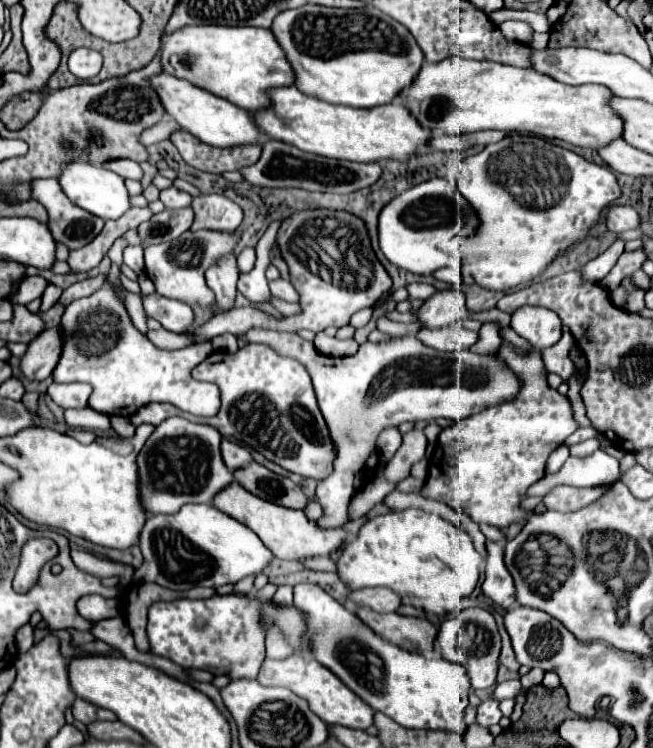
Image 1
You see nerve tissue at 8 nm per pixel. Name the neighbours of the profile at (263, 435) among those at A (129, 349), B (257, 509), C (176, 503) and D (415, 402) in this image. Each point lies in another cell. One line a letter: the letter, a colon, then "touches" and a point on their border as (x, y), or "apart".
A: touches (196, 380)
B: apart
C: touches (191, 422)
D: touches (327, 431)

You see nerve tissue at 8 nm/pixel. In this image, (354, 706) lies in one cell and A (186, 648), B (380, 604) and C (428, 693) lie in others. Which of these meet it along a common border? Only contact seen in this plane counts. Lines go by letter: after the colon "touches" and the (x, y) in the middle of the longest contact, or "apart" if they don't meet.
A: touches (260, 667)
B: apart
C: touches (342, 681)

